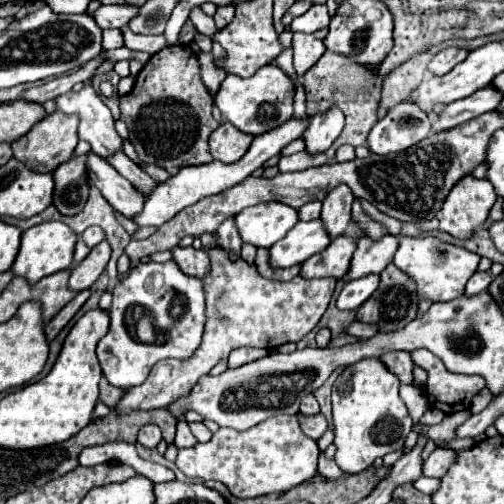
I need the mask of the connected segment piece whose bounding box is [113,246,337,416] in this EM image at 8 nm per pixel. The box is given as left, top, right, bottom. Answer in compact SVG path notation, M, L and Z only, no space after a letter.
M217 246L209 250L209 258L211 272L209 280L205 280L207 322L201 346L187 360L161 360L161 364L155 364L145 384L125 390L123 398L113 408L117 414L129 414L135 408L167 408L173 400L177 400L177 396L183 396L201 376L209 374L209 370L221 358L227 358L235 348L255 346L275 350L285 342L299 342L321 320L337 282L333 278L301 280L301 276L295 276L295 280L291 282L265 280L263 276L257 276L255 266L249 266L245 260L231 262L227 258L227 252Z

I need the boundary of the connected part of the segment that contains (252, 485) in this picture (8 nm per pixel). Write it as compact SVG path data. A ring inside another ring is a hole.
M273 416L273 420L265 420L243 432L219 428L209 442L181 448L175 464L189 478L225 484L235 498L257 498L287 492L309 480L317 472L317 456L317 442L301 432L297 416Z

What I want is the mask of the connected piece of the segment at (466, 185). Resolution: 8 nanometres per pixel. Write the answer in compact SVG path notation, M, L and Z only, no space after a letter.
M465 176L465 180L461 180L461 184L457 184L453 192L449 192L443 204L439 230L459 240L471 238L475 230L487 220L495 200L497 194L493 192L489 180Z

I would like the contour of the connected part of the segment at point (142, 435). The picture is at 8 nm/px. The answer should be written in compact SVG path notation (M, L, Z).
M155 424L143 426L143 428L139 430L137 442L139 442L141 446L145 446L145 448L157 448L157 444L161 442L161 430L159 430L159 426L155 426Z

